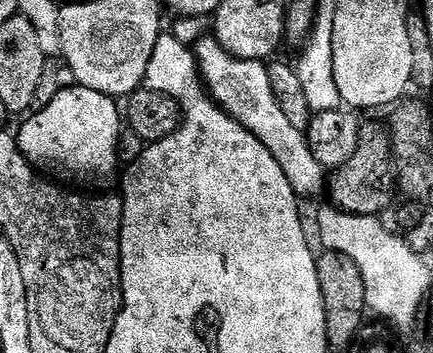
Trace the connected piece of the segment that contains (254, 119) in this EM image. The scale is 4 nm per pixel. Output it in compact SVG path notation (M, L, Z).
M212 33L202 35L192 46L192 50L198 63L199 74L210 97L218 106L224 109L226 115L233 117L238 124L252 133L272 153L272 157L276 158L280 169L284 171L284 177L292 185L294 194L300 199L305 199L305 197L312 197L318 194L321 190L323 192L326 187L325 168L322 168L319 161L313 156L311 147L306 140L305 132L291 125L289 120L285 119L285 114L281 112L280 105L276 103L276 97L273 96L272 87L269 84L267 64L261 60L240 59L228 54Z

